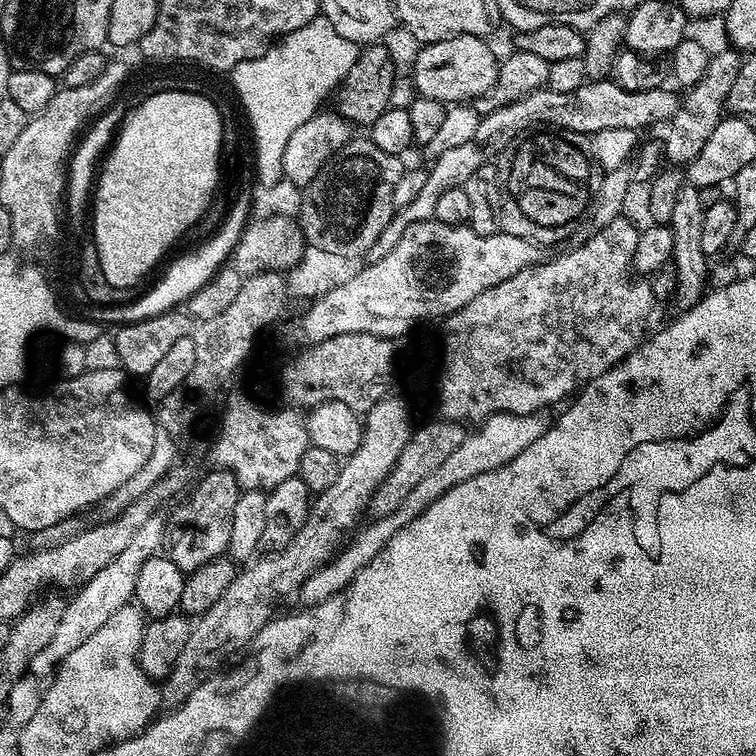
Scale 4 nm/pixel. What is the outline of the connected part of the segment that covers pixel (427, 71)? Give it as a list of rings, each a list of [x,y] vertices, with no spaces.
[[[462,34],[423,45],[410,71],[410,79],[417,93],[426,98],[434,98],[446,106],[474,102],[486,94],[486,90],[494,86],[500,69],[500,60],[492,53],[488,43],[485,37]]]

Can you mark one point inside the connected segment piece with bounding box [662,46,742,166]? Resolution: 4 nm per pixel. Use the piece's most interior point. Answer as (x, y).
(694, 121)

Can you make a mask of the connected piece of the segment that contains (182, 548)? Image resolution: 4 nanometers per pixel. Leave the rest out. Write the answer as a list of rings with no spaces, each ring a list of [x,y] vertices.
[[[217,467],[211,471],[191,485],[187,495],[175,505],[172,517],[169,515],[166,520],[166,555],[185,574],[228,552],[230,529],[234,527],[234,506],[242,489],[234,473]]]

